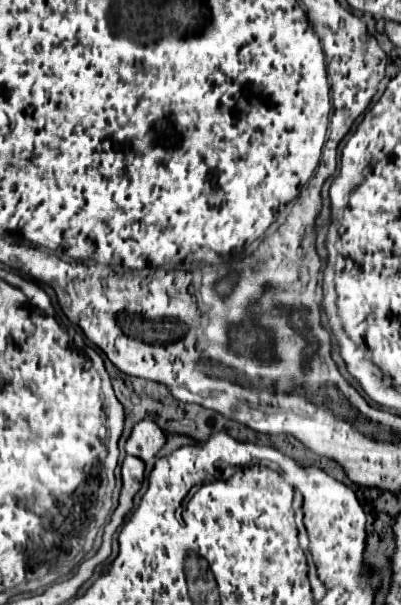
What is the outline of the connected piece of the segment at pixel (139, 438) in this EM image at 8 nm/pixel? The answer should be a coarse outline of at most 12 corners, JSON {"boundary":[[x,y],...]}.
{"boundary":[[153,421],[135,425],[125,443],[127,455],[153,459],[165,433]]}

